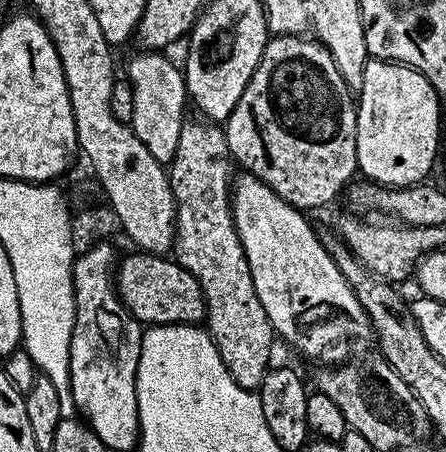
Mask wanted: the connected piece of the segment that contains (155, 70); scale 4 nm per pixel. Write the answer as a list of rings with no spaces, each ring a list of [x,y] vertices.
[[[147,50],[139,52],[127,68],[127,81],[133,92],[133,118],[131,128],[144,143],[153,158],[169,164],[175,157],[178,139],[185,123],[187,95],[186,75],[165,56],[164,53]]]

